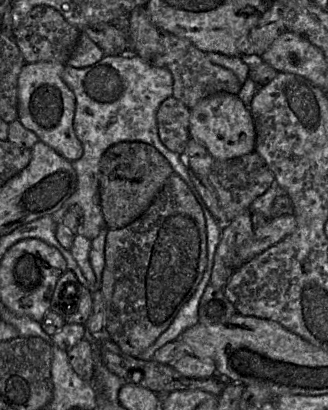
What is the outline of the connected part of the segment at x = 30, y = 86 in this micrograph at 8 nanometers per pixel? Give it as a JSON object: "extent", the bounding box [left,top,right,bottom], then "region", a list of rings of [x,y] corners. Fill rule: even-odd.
{"extent":[17,62,83,162],"region":[[[57,62],[23,65],[18,77],[17,119],[26,129],[34,132],[39,141],[54,149],[65,159],[74,162],[82,156],[83,146],[73,128],[75,96],[61,77],[64,65]]]}

